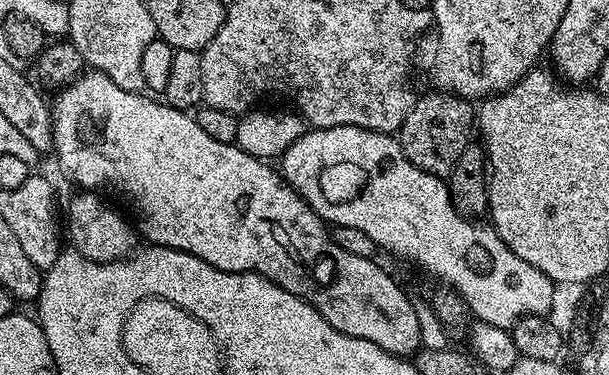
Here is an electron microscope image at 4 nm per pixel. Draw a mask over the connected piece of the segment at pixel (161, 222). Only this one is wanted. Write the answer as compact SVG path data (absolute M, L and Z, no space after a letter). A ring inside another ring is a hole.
M97 71L83 72L55 97L58 98L52 101L54 115L54 147L52 153L53 156L58 156L59 167L83 190L115 189L130 204L131 211L138 216L138 223L136 221L137 232L143 238L146 236L150 240L147 242L151 246L162 245L166 249L179 249L185 253L191 253L200 259L204 259L204 263L208 263L220 271L258 273L260 276L268 278L272 283L284 287L284 291L304 299L312 308L320 311L320 315L324 315L324 319L328 319L328 323L332 327L336 327L336 331L356 339L368 339L368 343L376 343L376 347L388 351L393 357L410 359L423 348L422 321L418 318L418 313L414 310L409 295L377 265L377 260L352 255L352 251L344 251L344 247L336 244L327 222L318 217L316 211L312 211L310 204L288 184L275 166L274 169L270 166L273 164L248 155L237 143L222 143L217 139L212 139L189 112L173 109L170 105L147 95L145 92L129 93L124 91L124 87L116 87L116 83L112 83L112 79L108 79L108 75Z

